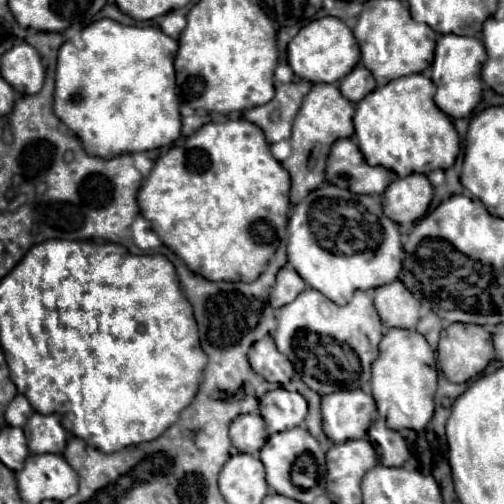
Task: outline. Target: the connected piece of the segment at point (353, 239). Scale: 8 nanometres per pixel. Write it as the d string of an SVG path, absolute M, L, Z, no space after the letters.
M322 184L292 208L288 222L288 264L304 282L344 306L356 290L370 290L398 278L404 260L398 224L382 212L380 196L356 196Z

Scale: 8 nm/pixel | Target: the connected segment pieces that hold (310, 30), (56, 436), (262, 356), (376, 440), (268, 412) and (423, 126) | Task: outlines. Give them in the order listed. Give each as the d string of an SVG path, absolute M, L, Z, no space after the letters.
M324 16L318 20L308 22L300 28L300 32L288 44L288 64L292 66L294 74L310 80L310 82L338 82L342 80L360 60L360 48L352 30L338 18Z
M34 412L24 426L24 434L28 436L28 448L34 454L62 454L66 446L66 430L56 414L44 416Z
M264 336L256 344L252 344L248 352L250 366L256 374L266 378L268 382L278 382L278 384L288 384L290 378L294 376L294 368L290 360L278 352L274 340L270 336Z
M382 418L368 430L368 440L380 448L380 462L388 468L402 466L410 456L406 440L396 430L390 430Z
M276 388L276 390L264 394L264 414L262 416L264 416L264 422L268 424L268 432L282 432L282 430L300 426L306 418L306 412L308 412L308 404L298 392L288 392L284 388Z
M410 74L376 88L358 102L354 128L358 148L372 166L394 170L400 178L408 174L428 174L436 168L450 168L460 150L460 138L452 118L434 104L436 86L424 74Z

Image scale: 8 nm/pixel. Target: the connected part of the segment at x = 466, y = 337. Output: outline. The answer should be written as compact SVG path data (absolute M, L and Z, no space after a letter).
M450 324L446 330L442 330L440 344L438 344L438 362L440 370L446 374L450 382L468 382L470 378L484 372L488 362L494 358L492 348L492 334L484 326L476 324Z

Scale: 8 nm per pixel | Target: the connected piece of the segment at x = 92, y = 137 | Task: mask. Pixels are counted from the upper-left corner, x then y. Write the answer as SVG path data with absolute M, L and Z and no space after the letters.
M98 20L86 26L76 40L60 46L56 64L54 114L82 140L88 156L114 158L170 146L181 135L180 98L175 90L174 56L178 42L154 26L124 26Z

